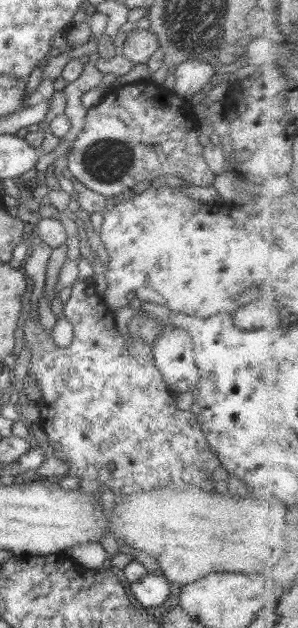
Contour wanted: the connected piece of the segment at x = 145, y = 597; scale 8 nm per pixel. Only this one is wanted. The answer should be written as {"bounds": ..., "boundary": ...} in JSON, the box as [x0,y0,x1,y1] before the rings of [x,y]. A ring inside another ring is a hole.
{"bounds":[129,573,169,608],"boundary":[[[146,573],[140,580],[129,583],[129,591],[144,608],[161,606],[169,594],[168,580],[162,575]]]}

